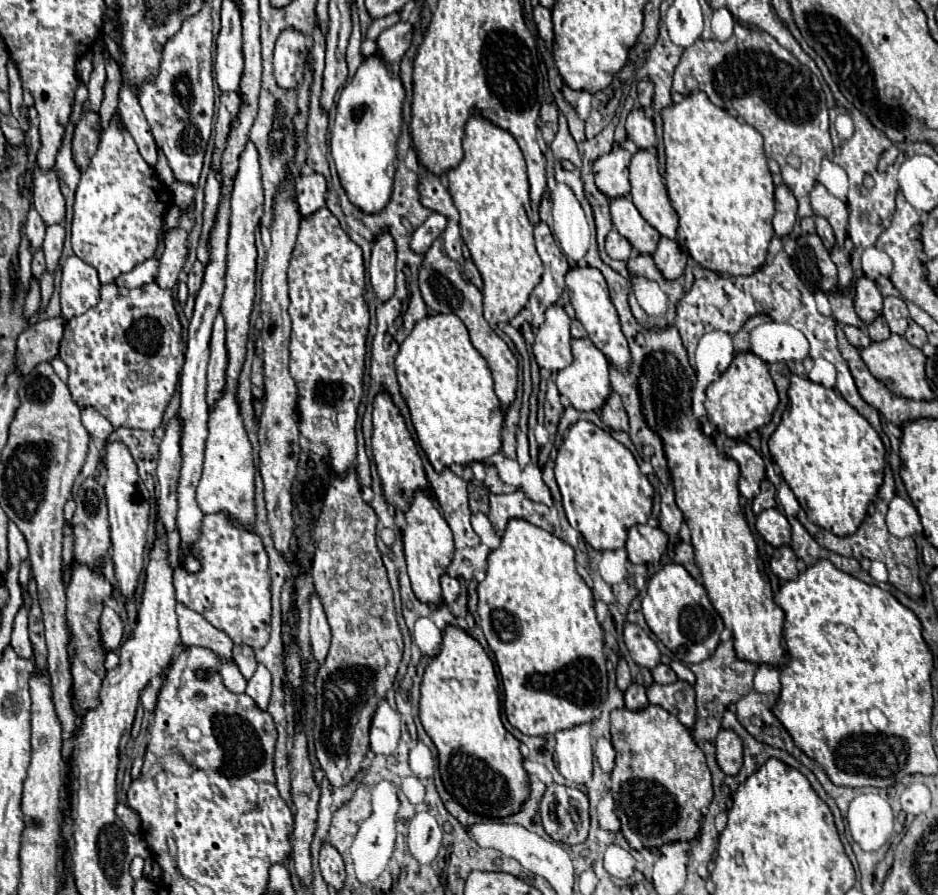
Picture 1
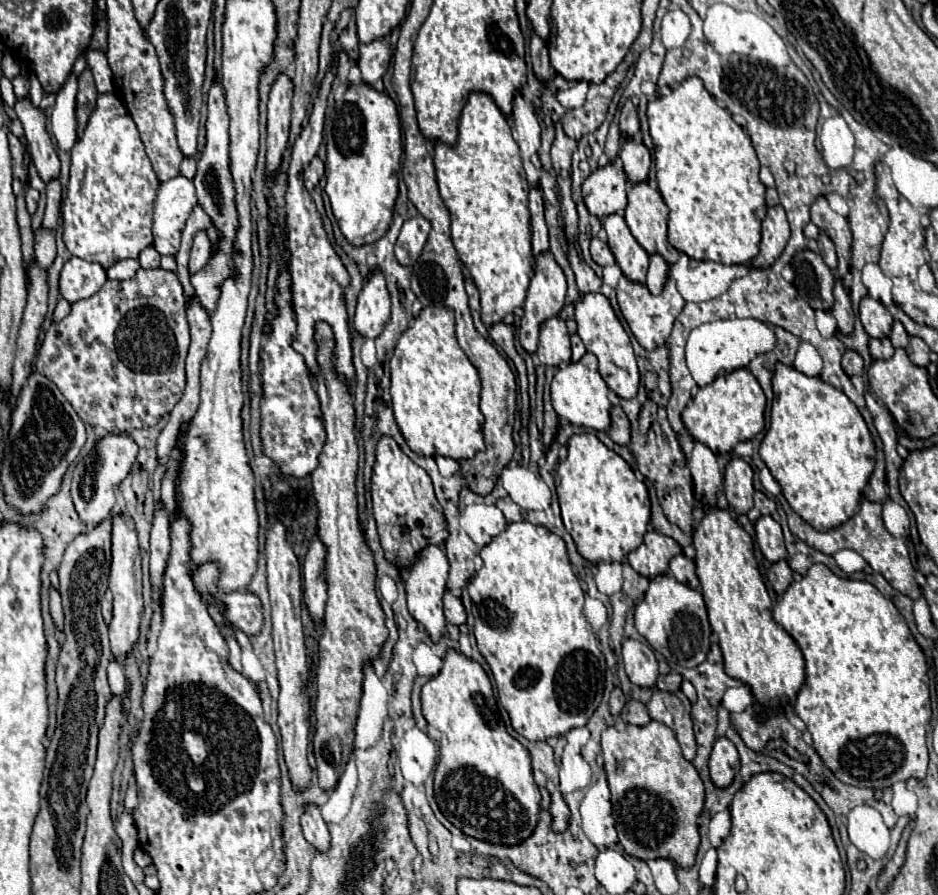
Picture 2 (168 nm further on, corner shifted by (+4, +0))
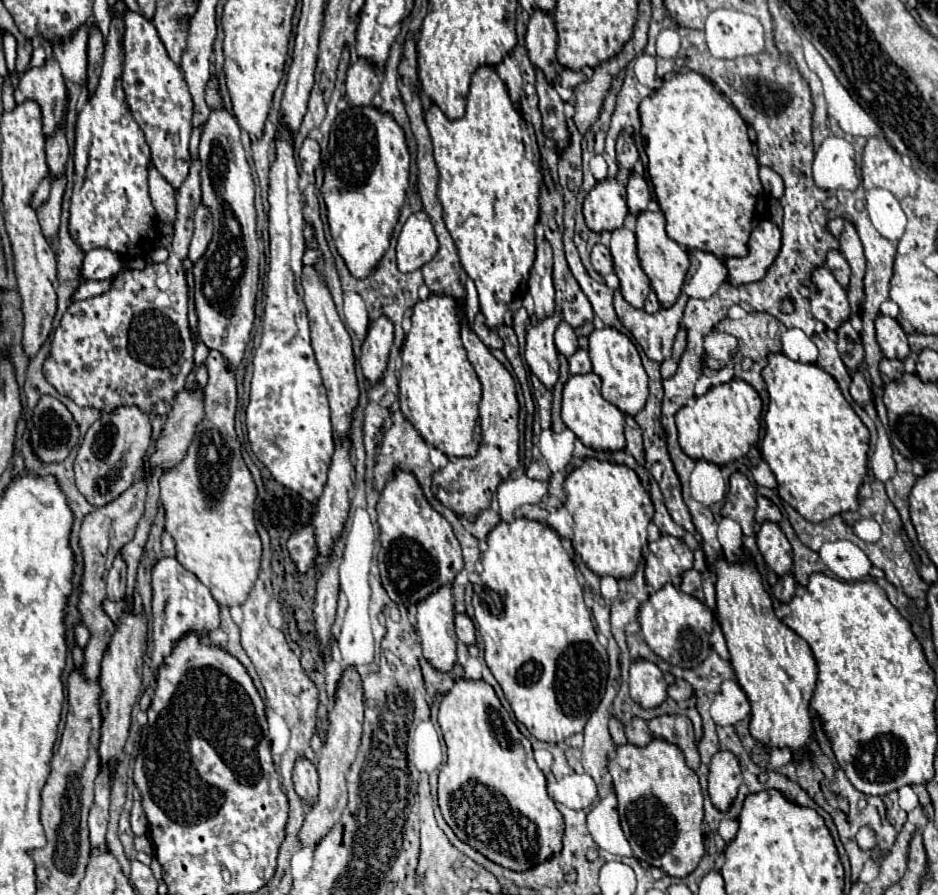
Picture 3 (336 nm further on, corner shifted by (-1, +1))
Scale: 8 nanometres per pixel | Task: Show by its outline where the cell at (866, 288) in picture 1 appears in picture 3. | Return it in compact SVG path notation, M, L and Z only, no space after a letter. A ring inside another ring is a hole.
M878 315L876 321L876 339L878 339L878 345L882 349L882 353L886 357L898 357L898 359L904 359L908 353L910 353L910 347L908 347L908 341L906 341L906 333L902 331L900 323L888 315Z

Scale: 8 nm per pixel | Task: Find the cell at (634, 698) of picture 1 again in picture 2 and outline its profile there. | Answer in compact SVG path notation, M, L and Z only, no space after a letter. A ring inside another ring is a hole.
M629 700L621 712L621 720L625 724L635 724L635 726L645 726L651 722L649 714L647 714L647 708L637 702L637 700Z

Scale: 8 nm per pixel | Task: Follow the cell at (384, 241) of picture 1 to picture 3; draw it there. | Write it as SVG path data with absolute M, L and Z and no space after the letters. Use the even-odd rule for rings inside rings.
M380 315L370 323L360 347L360 365L370 383L376 383L382 377L392 341L394 341L394 325L386 315Z

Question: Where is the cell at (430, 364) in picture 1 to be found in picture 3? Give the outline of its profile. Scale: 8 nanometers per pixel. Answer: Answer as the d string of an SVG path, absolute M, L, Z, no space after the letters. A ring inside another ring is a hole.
M430 295L426 301L418 301L412 309L412 329L408 331L402 347L402 369L400 369L400 411L418 429L420 437L432 447L442 447L448 457L474 457L478 453L480 435L480 415L478 405L482 399L482 385L468 361L466 349L460 341L460 321L458 305L452 297Z

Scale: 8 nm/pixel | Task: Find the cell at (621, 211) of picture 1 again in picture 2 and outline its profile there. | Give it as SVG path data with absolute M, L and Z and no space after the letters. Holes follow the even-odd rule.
M611 214L605 218L603 228L609 236L609 248L621 268L621 272L631 280L645 284L645 274L649 266L649 254L639 246L639 242L629 234L625 218Z

